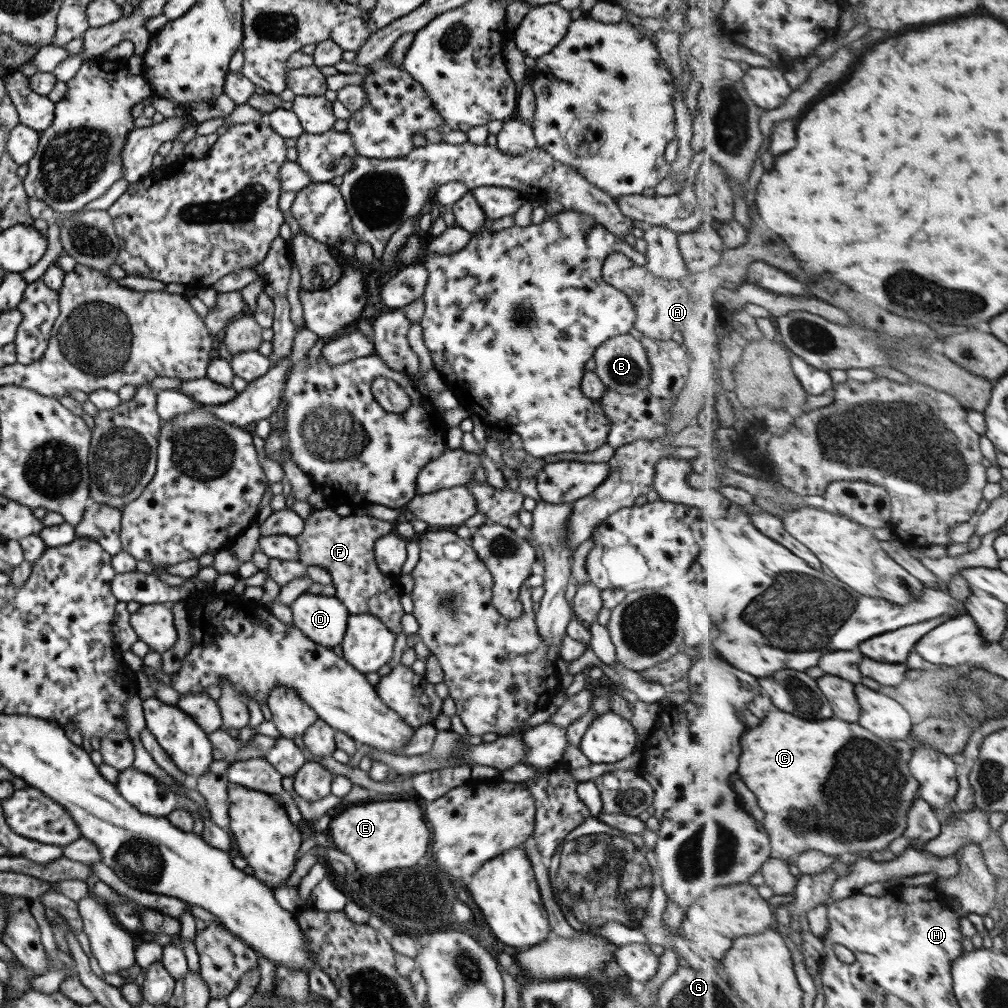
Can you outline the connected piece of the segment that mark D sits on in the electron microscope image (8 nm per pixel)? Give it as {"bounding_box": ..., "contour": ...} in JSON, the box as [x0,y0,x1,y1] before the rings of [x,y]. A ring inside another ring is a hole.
{"bounding_box":[288,591,349,648],"contour":[[[305,591],[288,607],[293,625],[309,640],[327,648],[341,642],[349,613],[334,596]]]}

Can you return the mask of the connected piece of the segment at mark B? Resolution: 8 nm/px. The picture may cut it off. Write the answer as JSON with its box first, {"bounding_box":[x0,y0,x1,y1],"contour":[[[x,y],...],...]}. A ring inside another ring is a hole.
{"bounding_box":[592,334,649,394],"contour":[[[629,334],[605,340],[592,354],[593,372],[606,388],[619,394],[635,394],[649,383],[649,364],[642,345]]]}

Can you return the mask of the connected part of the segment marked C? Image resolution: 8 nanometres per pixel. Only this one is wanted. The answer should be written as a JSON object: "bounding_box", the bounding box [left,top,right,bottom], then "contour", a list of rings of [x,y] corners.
{"bounding_box":[739,709,921,860],"contour":[[[781,709],[773,710],[767,712],[757,728],[743,734],[741,746],[743,754],[739,758],[739,774],[757,794],[757,803],[765,812],[763,824],[770,834],[773,858],[787,860],[809,850],[845,857],[852,852],[885,850],[893,840],[904,836],[910,809],[915,799],[921,796],[921,784],[910,772],[909,761],[901,758],[895,746],[877,738],[863,725],[849,724],[839,718],[809,722]]]}

